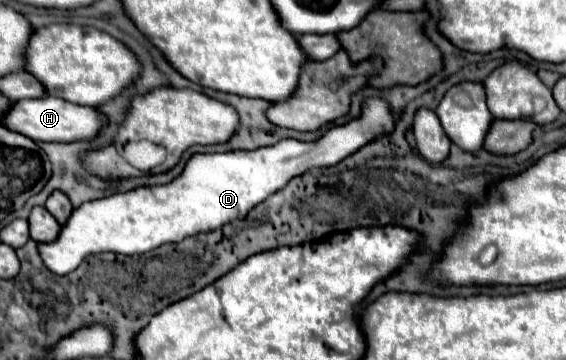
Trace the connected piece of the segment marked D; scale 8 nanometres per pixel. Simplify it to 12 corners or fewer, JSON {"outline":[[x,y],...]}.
{"outline":[[391,108],[315,142],[193,154],[179,178],[91,200],[51,272],[97,252],[145,254],[243,220],[293,176],[395,128]]}

